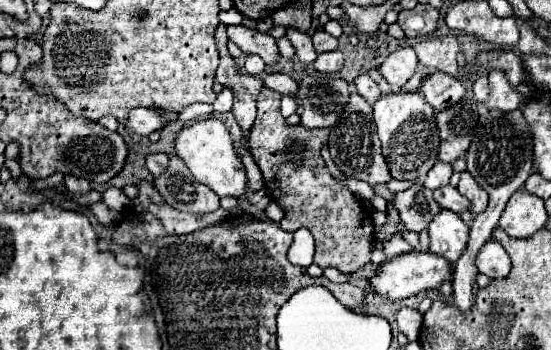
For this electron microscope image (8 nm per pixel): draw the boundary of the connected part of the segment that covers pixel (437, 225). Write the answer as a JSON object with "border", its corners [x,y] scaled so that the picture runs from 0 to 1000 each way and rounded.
{"border":[[[799,600],[777,646],[780,720],[813,737],[820,754],[835,737],[849,691],[849,646],[820,600]]]}

